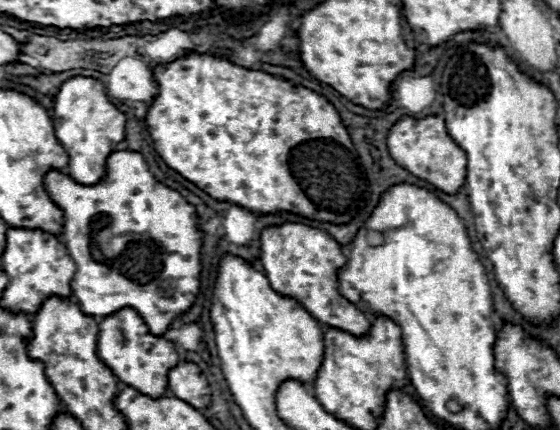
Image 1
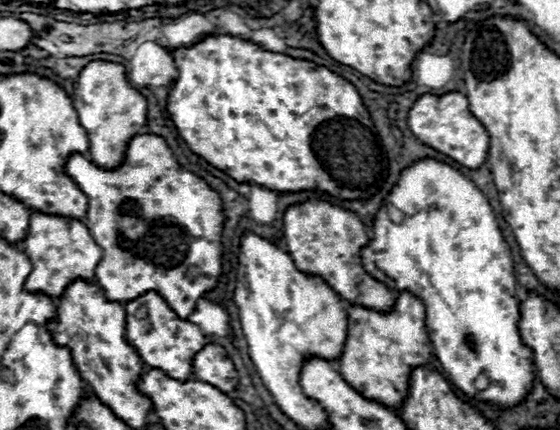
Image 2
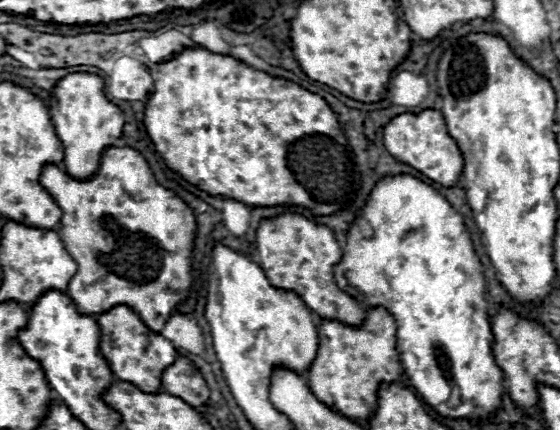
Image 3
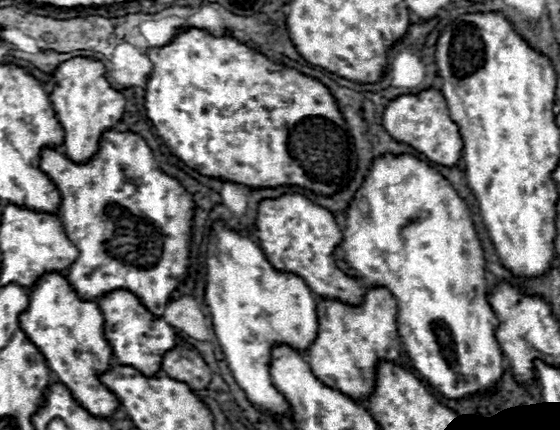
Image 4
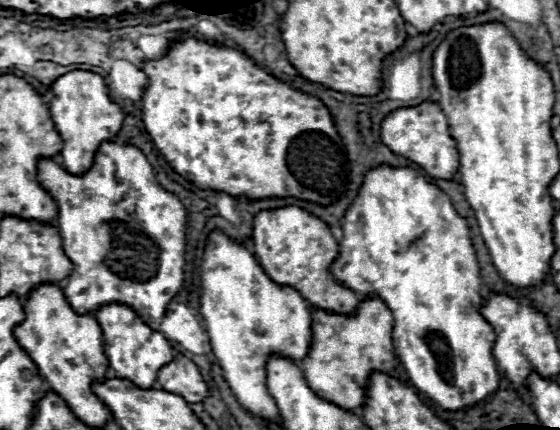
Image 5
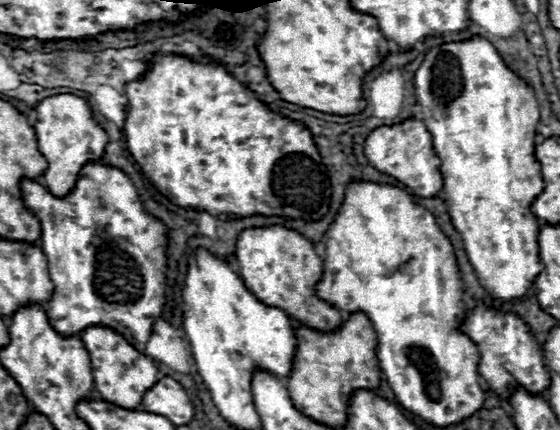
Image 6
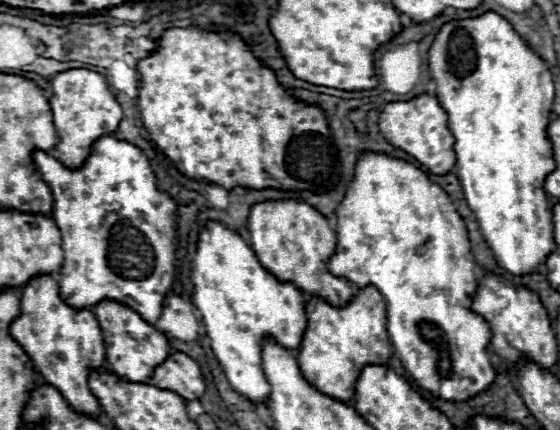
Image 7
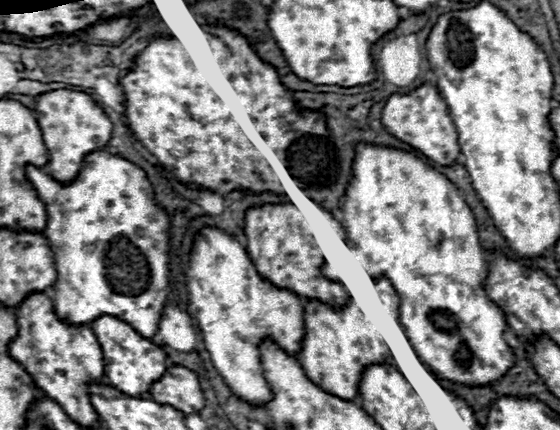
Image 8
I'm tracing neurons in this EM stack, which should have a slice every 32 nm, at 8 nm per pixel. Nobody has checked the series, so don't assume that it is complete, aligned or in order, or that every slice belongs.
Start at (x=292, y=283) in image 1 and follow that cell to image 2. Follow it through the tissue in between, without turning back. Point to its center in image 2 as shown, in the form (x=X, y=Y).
(x=323, y=240)

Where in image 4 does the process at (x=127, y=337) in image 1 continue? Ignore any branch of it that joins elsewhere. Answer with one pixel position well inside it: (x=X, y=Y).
(x=139, y=338)

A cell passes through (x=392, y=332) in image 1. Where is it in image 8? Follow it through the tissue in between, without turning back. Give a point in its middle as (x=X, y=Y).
(x=341, y=343)

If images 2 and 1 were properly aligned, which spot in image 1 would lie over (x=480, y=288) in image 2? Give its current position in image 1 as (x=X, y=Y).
(x=454, y=309)

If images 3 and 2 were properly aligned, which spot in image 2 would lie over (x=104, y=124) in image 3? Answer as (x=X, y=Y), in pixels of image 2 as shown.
(x=127, y=110)

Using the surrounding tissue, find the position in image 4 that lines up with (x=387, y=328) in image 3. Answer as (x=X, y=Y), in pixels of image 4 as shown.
(x=389, y=312)

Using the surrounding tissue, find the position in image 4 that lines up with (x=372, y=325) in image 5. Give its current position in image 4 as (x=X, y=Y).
(x=374, y=309)

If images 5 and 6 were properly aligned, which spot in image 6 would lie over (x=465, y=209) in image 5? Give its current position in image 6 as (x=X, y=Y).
(x=451, y=230)

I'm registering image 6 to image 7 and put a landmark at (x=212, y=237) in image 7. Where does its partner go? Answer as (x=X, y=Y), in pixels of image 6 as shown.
(x=198, y=260)

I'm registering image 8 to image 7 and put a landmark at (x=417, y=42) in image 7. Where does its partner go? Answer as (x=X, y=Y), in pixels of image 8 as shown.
(x=417, y=37)

